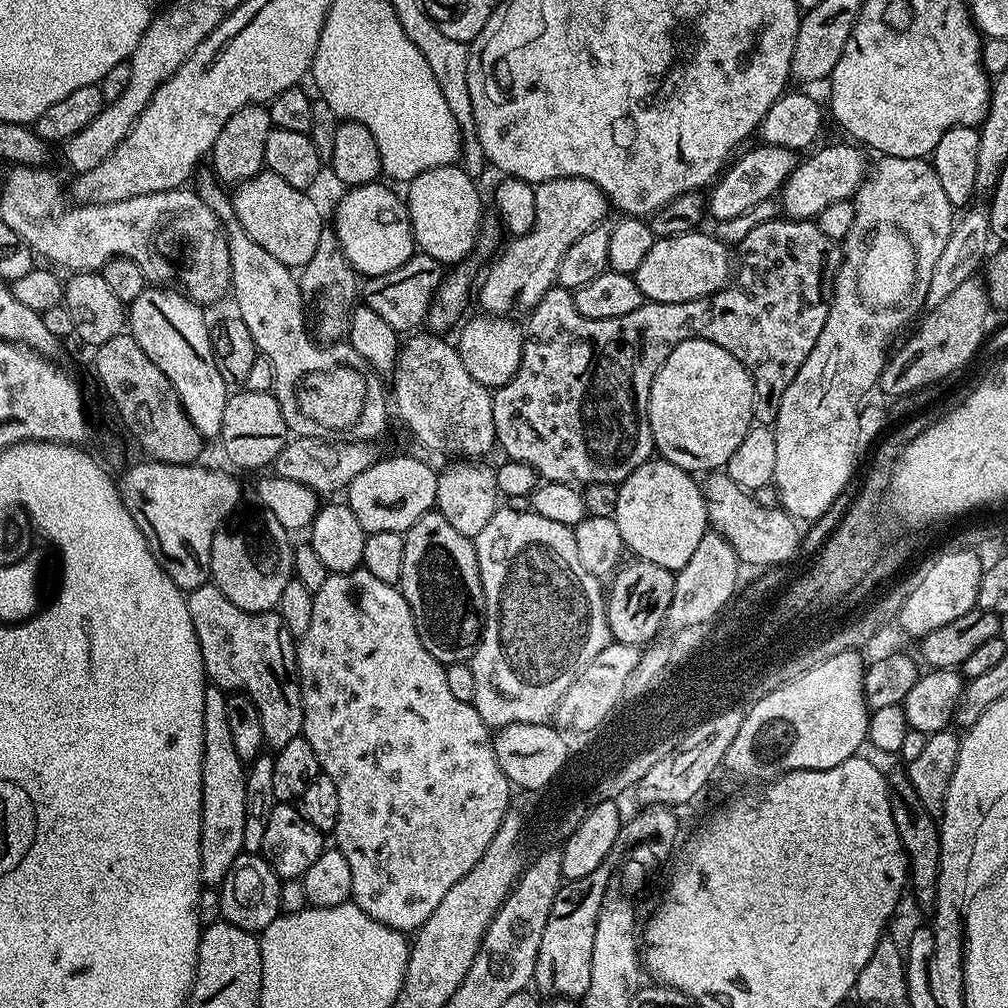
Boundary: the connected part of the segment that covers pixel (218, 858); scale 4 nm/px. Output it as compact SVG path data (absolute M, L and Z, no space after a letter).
M215 686L205 687L204 713L202 714L204 753L202 754L202 834L200 835L200 879L205 885L219 886L234 866L234 858L244 852L244 831L246 830L246 762L238 758L234 741L226 719L226 693Z

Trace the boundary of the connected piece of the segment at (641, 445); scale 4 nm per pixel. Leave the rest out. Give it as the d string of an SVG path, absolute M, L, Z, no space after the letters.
M773 218L754 226L746 238L742 238L738 245L738 267L734 275L724 287L714 294L694 298L690 302L662 302L653 304L646 302L638 306L638 310L630 314L622 314L622 318L602 318L601 320L587 320L574 306L570 299L569 289L553 286L542 294L542 298L532 311L527 313L528 324L523 325L524 345L522 346L521 364L517 372L505 385L500 386L492 392L492 409L494 410L494 430L496 431L496 444L510 460L521 460L526 462L535 470L537 477L541 481L553 484L571 484L573 486L585 486L584 484L612 484L618 486L638 466L642 466L646 461L653 459L654 445L652 443L652 431L648 421L648 399L650 398L650 386L654 382L654 374L670 358L670 350L687 340L705 340L714 342L722 346L722 350L730 350L742 366L752 376L752 385L756 395L756 406L754 409L754 420L760 426L775 425L778 418L778 406L782 406L782 394L786 394L786 386L794 382L798 370L802 370L802 362L806 362L806 357L810 355L810 350L814 350L814 342L818 342L818 334L822 334L822 326L826 326L828 317L828 305L830 303L829 293L832 291L833 283L836 279L836 269L838 267L838 248L833 240L824 233L819 223L810 220L789 220L787 218Z

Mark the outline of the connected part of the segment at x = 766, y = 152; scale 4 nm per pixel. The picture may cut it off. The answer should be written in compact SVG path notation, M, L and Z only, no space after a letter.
M764 144L761 148L743 152L741 151L725 167L707 193L706 212L709 217L713 216L713 221L738 218L738 214L746 214L746 210L758 206L758 202L773 199L788 181L788 175L794 171L798 163L798 156L780 144Z

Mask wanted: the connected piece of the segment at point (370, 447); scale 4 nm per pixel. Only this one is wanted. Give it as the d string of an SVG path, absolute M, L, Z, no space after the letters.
M296 436L289 439L275 458L275 475L290 478L290 482L306 486L311 492L343 493L362 470L376 463L377 445L372 442L341 442L338 440L321 440L319 436Z

